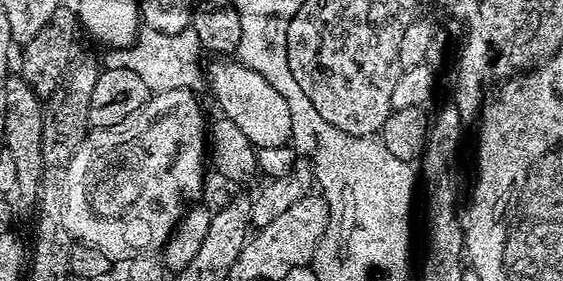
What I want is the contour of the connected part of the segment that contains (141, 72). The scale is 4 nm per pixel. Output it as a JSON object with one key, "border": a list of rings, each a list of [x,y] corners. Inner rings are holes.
{"border":[[[191,28],[178,32],[174,36],[166,36],[162,32],[154,32],[153,30],[141,29],[136,35],[136,41],[131,46],[127,46],[124,50],[108,50],[105,58],[102,58],[103,69],[110,68],[130,68],[135,75],[139,75],[139,79],[146,84],[146,88],[157,94],[162,92],[170,92],[171,90],[191,90],[197,89],[196,85],[202,82],[202,66],[200,70],[200,54],[202,55],[202,47],[198,36]]]}

